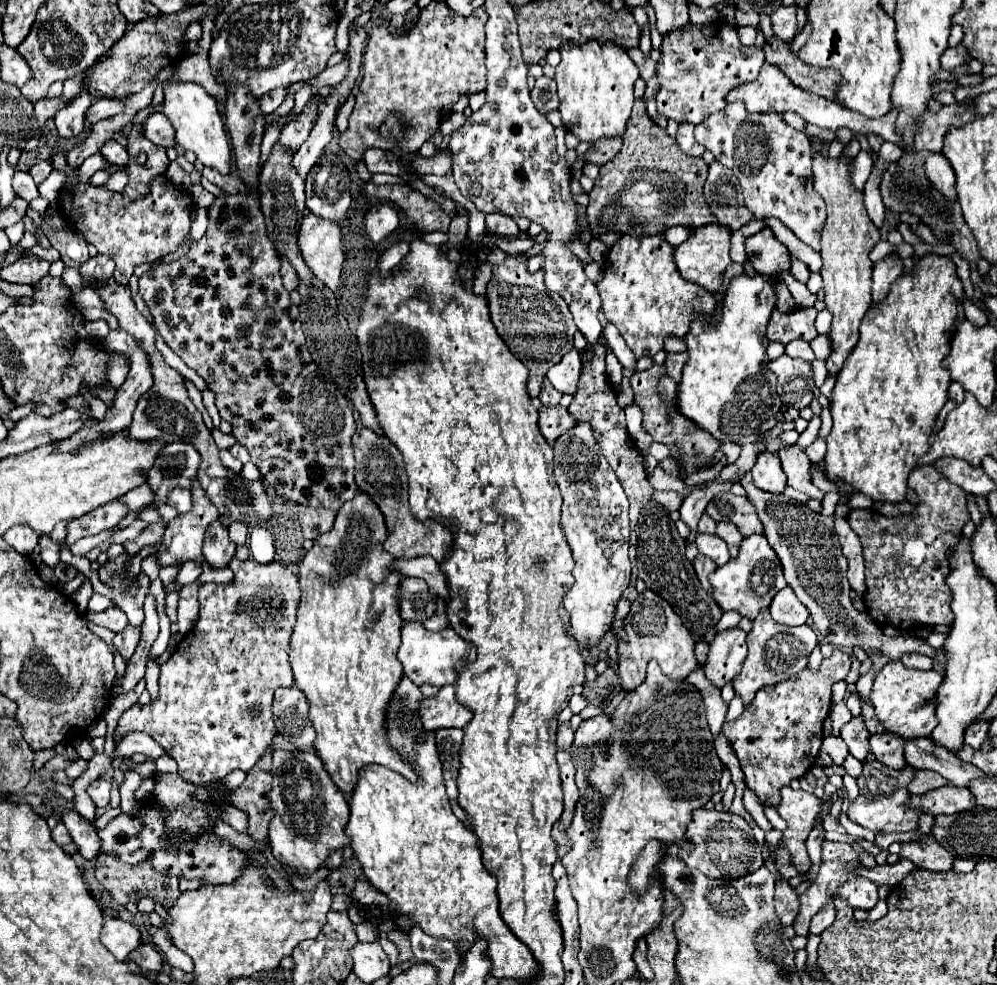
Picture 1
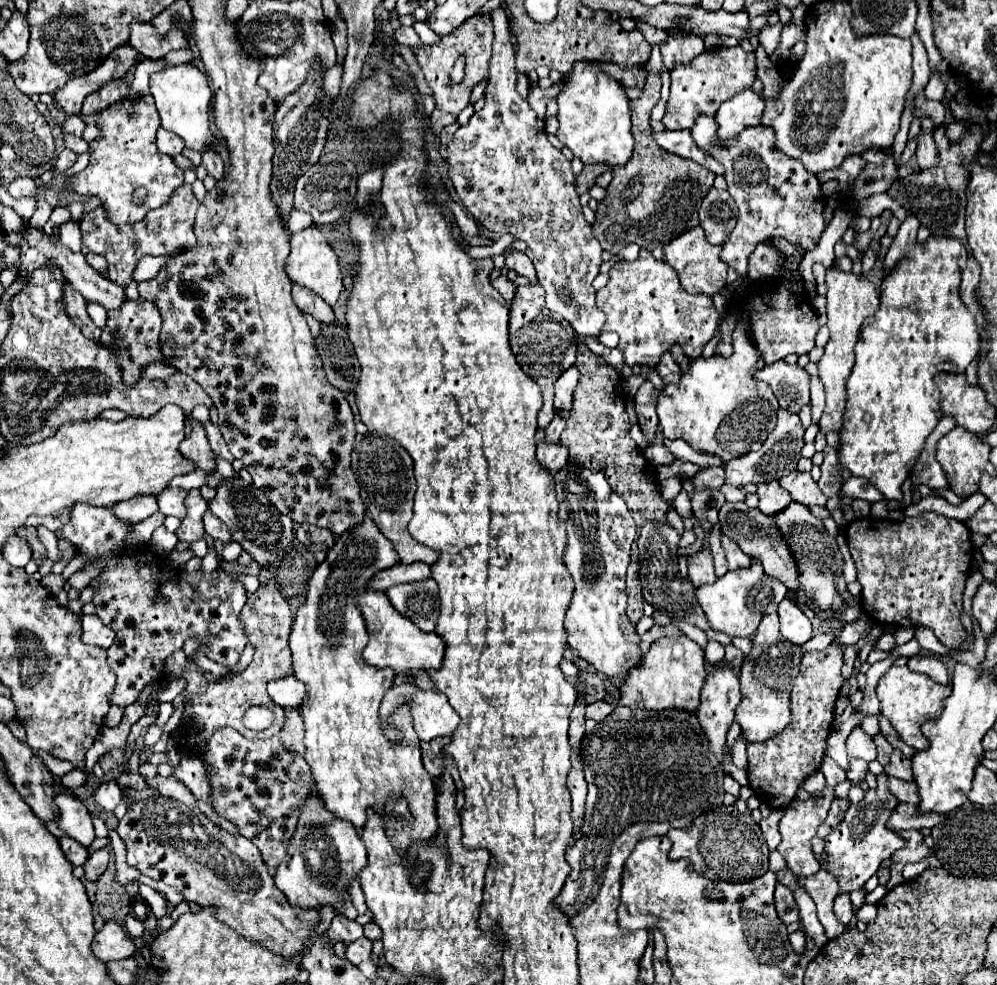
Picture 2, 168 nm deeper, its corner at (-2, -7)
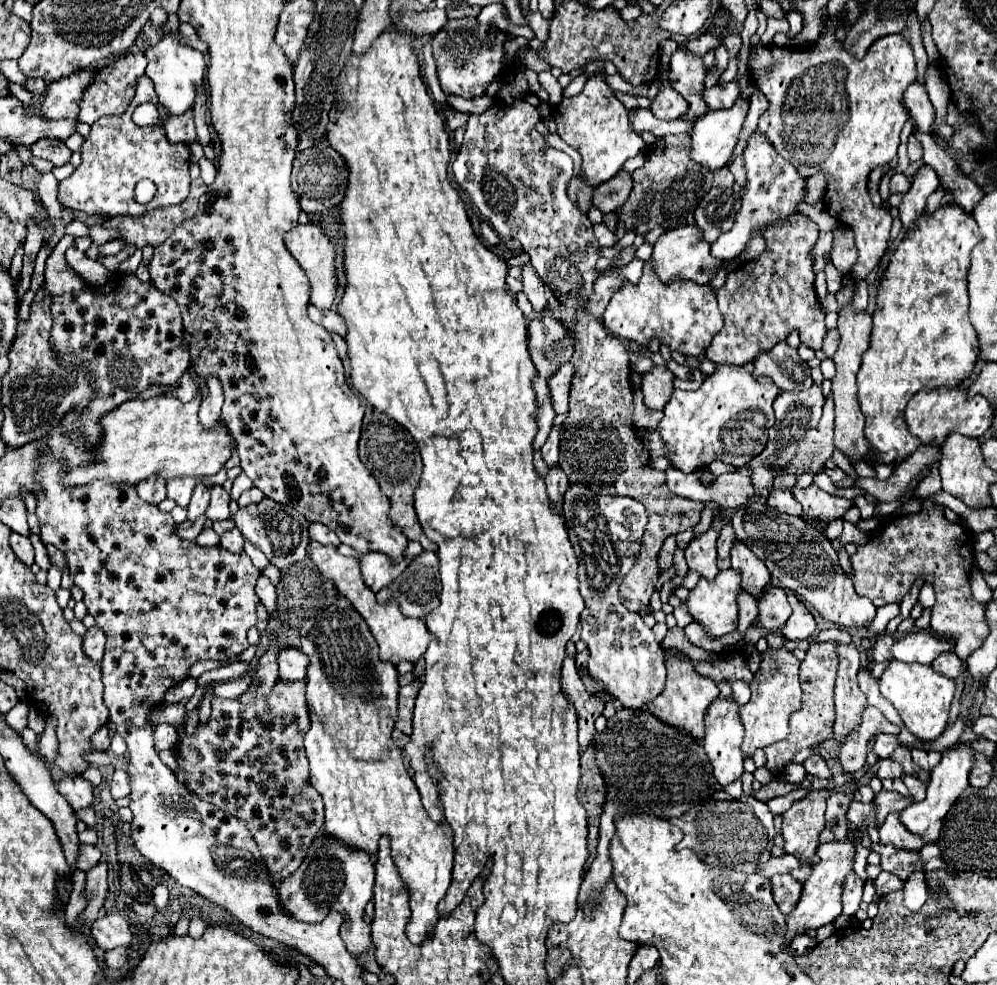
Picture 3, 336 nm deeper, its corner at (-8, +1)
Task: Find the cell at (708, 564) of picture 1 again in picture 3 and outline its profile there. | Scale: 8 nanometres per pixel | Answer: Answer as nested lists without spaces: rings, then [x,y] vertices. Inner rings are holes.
[[[710,527],[700,537],[694,537],[686,547],[686,563],[690,569],[698,571],[704,579],[714,579],[718,575],[716,567],[716,529]]]

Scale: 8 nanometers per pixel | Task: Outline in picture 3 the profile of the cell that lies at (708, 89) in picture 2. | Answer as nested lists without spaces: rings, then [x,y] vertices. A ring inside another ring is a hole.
[[[664,87],[650,105],[650,111],[654,113],[654,117],[664,119],[664,121],[672,121],[672,119],[680,119],[686,111],[688,111],[688,103],[684,101],[684,97],[680,97],[672,87]]]

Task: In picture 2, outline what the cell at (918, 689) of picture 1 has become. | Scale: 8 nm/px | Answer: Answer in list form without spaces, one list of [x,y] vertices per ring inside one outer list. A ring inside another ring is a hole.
[[[890,667],[878,681],[876,697],[880,701],[880,715],[884,715],[892,723],[900,739],[906,745],[922,751],[928,747],[928,741],[922,735],[920,727],[926,719],[936,717],[936,713],[940,713],[942,699],[948,697],[948,691],[950,691],[950,685],[934,683],[930,677],[924,677],[924,673],[908,671],[908,667]]]

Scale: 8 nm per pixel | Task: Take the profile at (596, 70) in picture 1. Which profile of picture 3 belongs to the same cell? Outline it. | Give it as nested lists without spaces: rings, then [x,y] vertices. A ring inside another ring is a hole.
[[[602,75],[590,77],[584,91],[576,97],[562,99],[554,107],[552,117],[556,121],[556,133],[582,155],[580,175],[590,187],[598,187],[610,181],[624,167],[626,159],[636,157],[644,147],[642,137],[632,131],[628,109],[614,97]]]

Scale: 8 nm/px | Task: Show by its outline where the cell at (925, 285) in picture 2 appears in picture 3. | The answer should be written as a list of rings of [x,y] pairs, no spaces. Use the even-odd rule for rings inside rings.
[[[942,205],[932,215],[922,213],[916,225],[910,227],[890,257],[872,313],[874,327],[870,335],[870,349],[862,357],[858,373],[858,403],[866,417],[866,439],[876,449],[878,463],[894,463],[912,455],[920,441],[904,423],[906,403],[914,393],[937,387],[952,388],[966,381],[978,359],[978,335],[968,317],[968,289],[966,275],[970,267],[970,251],[980,241],[978,223],[960,205]]]

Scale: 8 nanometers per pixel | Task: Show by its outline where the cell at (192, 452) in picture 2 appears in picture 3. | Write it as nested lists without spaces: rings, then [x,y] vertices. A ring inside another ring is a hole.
[[[214,375],[206,377],[206,385],[208,385],[208,395],[200,405],[200,423],[204,427],[212,427],[214,423],[220,421],[220,407],[224,403],[224,395],[222,395],[222,385],[218,377]]]

